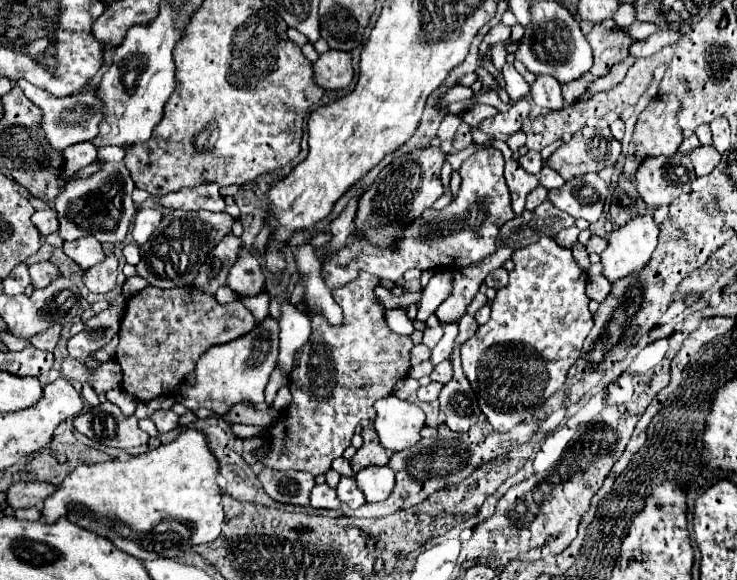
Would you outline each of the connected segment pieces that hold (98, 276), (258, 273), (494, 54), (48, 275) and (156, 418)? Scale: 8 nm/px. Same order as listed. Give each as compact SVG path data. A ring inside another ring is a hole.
M107 256L103 262L95 264L89 270L85 270L85 276L82 279L91 292L103 294L103 292L113 290L115 276L117 276L117 258Z
M243 254L237 258L227 276L227 286L239 296L257 296L265 288L265 274L257 256Z
M497 44L497 46L491 48L491 60L493 60L493 64L495 64L497 70L503 68L503 64L505 64L505 56L507 56L505 44Z
M39 262L39 264L29 266L29 276L31 276L33 288L47 286L47 282L51 282L51 278L55 278L55 274L59 274L59 268L51 262Z
M157 410L157 412L151 414L151 420L155 422L159 432L169 432L169 430L177 428L179 416L175 412L171 412L171 410Z

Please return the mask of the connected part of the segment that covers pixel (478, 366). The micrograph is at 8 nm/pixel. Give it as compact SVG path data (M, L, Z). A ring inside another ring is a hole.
M539 238L535 244L515 250L511 260L515 268L509 272L509 284L497 290L493 298L489 322L479 326L461 346L463 372L479 398L487 422L497 432L509 432L513 426L533 418L535 410L563 386L567 370L579 358L583 340L593 326L593 316L587 308L589 296L585 294L587 274L575 264L569 248L559 246L553 238Z

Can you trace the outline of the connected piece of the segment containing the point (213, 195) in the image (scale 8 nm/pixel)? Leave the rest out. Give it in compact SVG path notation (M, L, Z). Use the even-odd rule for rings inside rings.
M201 184L201 186L193 186L193 188L181 188L175 194L167 194L167 196L157 196L155 198L157 204L161 204L163 208L175 210L209 210L209 212L223 212L225 210L225 202L223 196L219 194L219 186L211 184Z

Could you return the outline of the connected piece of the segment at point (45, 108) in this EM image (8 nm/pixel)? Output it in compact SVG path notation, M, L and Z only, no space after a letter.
M19 80L17 82L21 86L21 90L25 92L25 96L41 108L43 116L39 122L39 128L45 132L45 140L49 142L49 146L57 152L63 152L67 146L73 146L77 142L87 142L91 138L95 138L95 134L99 134L99 118L103 118L103 106L99 106L99 100L95 98L95 92L79 92L79 94L71 94L65 98L55 98L51 94L47 94L45 90Z

